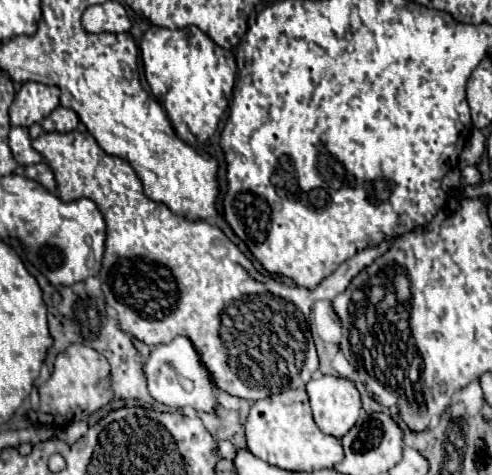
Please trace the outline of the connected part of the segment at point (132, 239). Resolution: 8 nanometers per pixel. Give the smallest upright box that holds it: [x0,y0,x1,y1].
[33,130,395,400]

